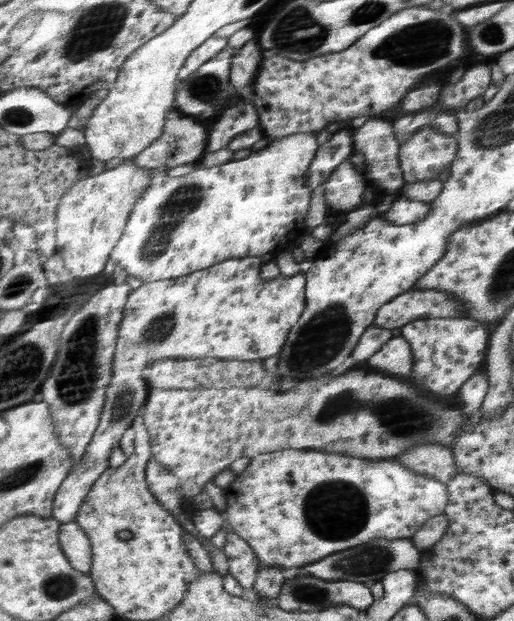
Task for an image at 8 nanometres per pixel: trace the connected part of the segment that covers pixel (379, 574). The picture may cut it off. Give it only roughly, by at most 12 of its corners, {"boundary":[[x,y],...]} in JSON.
{"boundary":[[411,538],[377,539],[297,569],[331,582],[382,582],[417,569]]}

